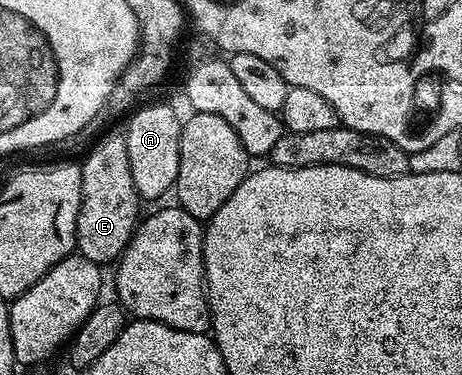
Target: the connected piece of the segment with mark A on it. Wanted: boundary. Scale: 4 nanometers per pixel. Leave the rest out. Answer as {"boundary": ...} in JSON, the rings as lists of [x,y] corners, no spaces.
{"boundary":[[[146,106],[138,110],[124,127],[128,144],[128,164],[132,164],[132,180],[143,199],[168,195],[175,189],[180,168],[180,138],[182,122],[170,106]]]}

